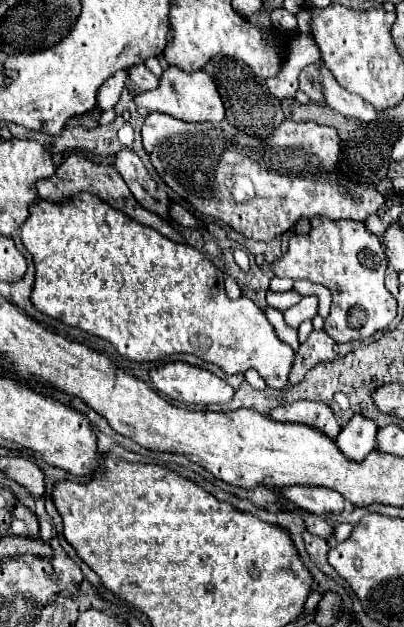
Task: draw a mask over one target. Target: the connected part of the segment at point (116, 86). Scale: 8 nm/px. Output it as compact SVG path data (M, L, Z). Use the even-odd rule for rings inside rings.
M124 69L124 71L118 71L114 77L110 77L110 79L98 89L98 97L96 97L96 99L98 99L98 107L100 107L100 109L110 109L110 107L114 107L114 105L118 103L126 79L128 79L128 71L126 71L126 69Z

